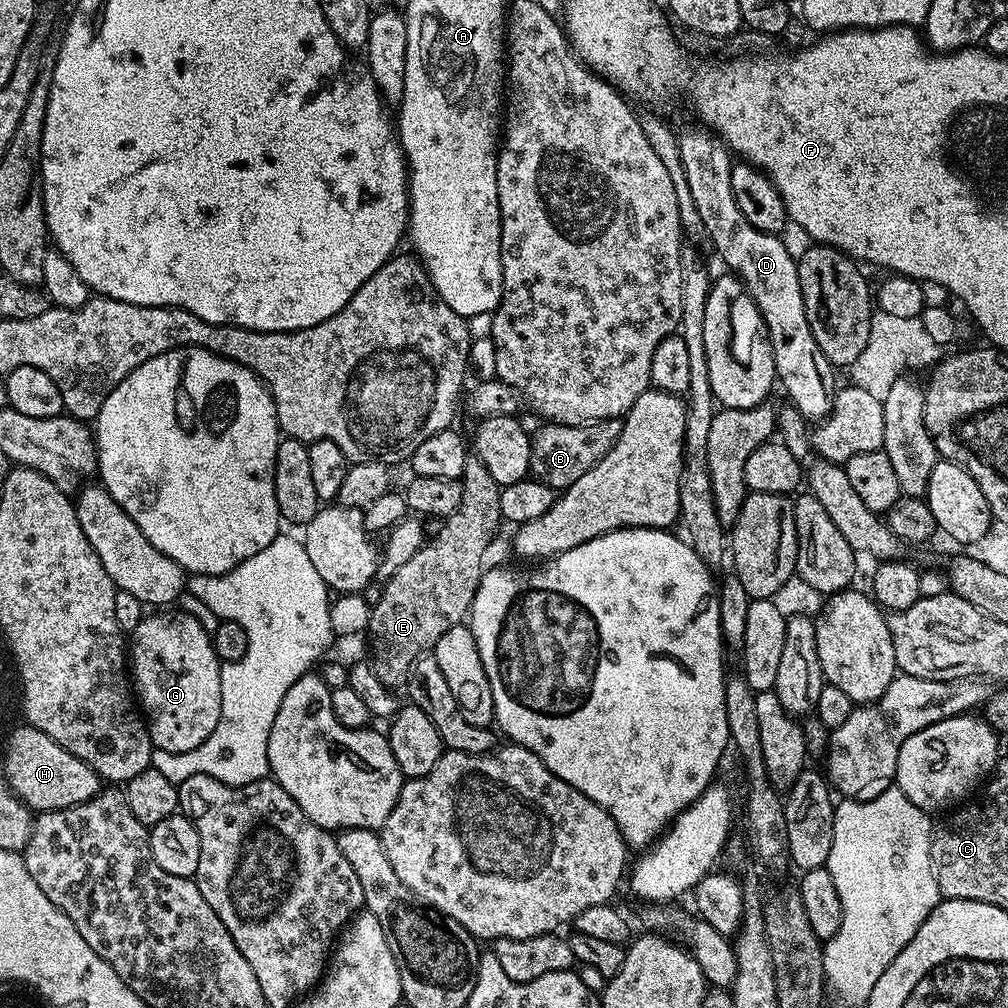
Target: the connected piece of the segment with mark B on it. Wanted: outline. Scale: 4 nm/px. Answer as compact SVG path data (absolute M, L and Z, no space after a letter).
M597 420L591 424L541 423L537 432L531 433L530 472L538 482L557 490L569 488L586 470L590 470L614 446L620 433L621 421Z

